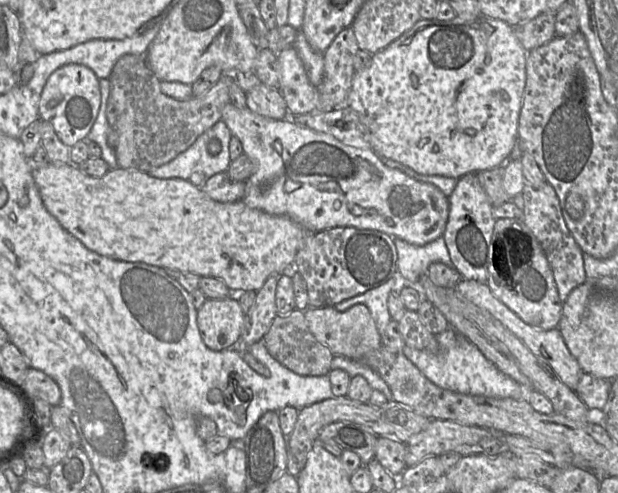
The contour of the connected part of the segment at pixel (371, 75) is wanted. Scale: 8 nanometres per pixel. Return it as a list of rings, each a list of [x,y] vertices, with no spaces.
[[[456,16],[451,20],[420,19],[385,49],[372,55],[369,64],[354,73],[346,100],[369,134],[371,148],[380,156],[397,161],[421,175],[440,175],[459,179],[504,165],[517,142],[519,116],[526,82],[527,51],[515,36],[514,28],[502,20],[479,16]]]

